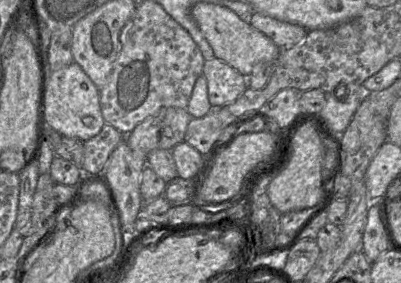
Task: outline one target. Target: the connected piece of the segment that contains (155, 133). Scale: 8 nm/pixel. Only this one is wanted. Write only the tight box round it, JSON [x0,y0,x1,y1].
[124,108,191,155]

